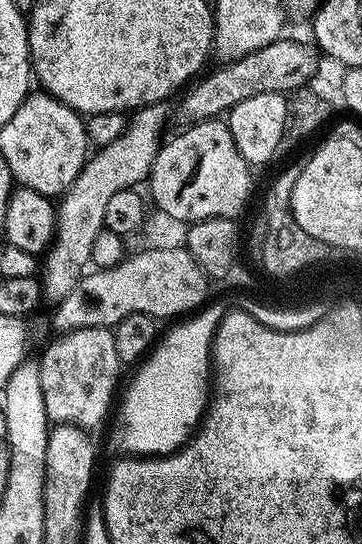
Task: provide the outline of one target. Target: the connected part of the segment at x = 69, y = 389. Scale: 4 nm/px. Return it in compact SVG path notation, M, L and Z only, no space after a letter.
M81 327L78 331L59 334L57 338L40 355L40 381L47 420L54 425L91 429L105 417L118 383L118 340L108 327Z

